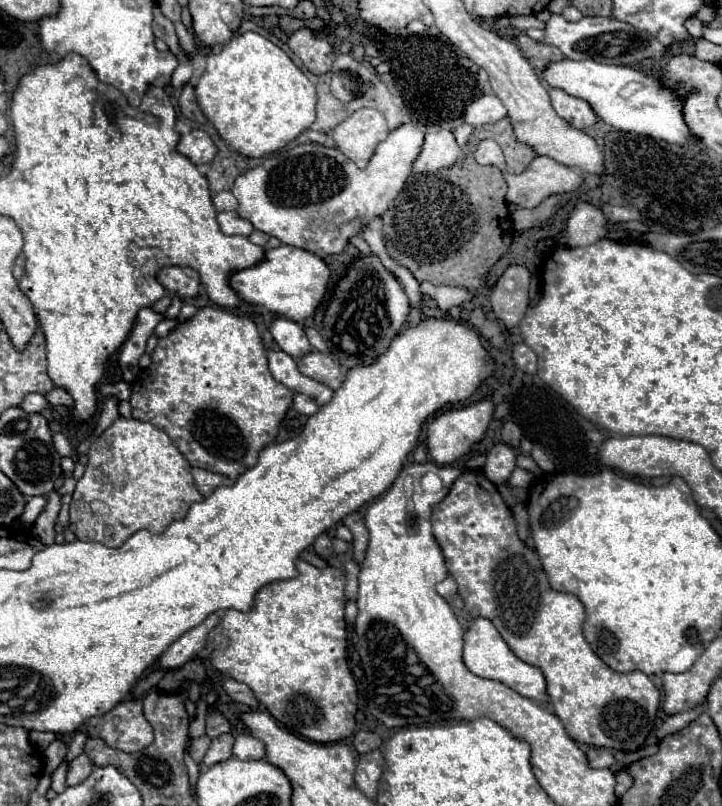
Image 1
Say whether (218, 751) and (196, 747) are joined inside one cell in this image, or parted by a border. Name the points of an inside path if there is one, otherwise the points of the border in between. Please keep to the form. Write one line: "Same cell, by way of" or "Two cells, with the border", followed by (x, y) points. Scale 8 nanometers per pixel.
Two cells, with the border (203, 767), (202, 760), (205, 756), (205, 753), (209, 750), (212, 740)

